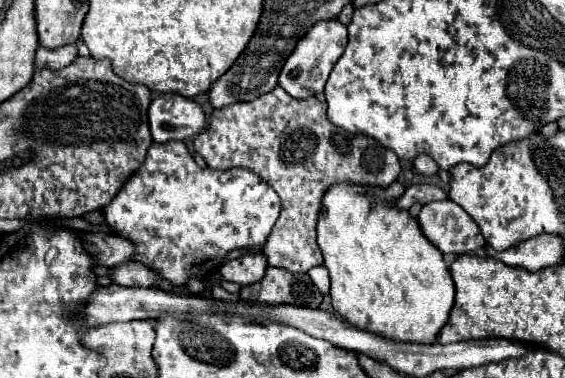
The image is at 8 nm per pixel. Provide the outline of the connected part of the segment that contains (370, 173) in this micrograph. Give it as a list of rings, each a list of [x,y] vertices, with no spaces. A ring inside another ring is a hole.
[[[277,86],[251,102],[215,110],[209,126],[193,140],[195,152],[203,156],[209,168],[251,170],[259,178],[265,178],[279,194],[281,216],[263,246],[269,266],[307,272],[311,266],[323,264],[323,254],[315,240],[315,226],[327,188],[339,182],[387,188],[397,180],[399,158],[391,150],[379,146],[373,138],[355,136],[333,126],[327,120],[325,110],[327,104],[317,98],[297,100]]]

